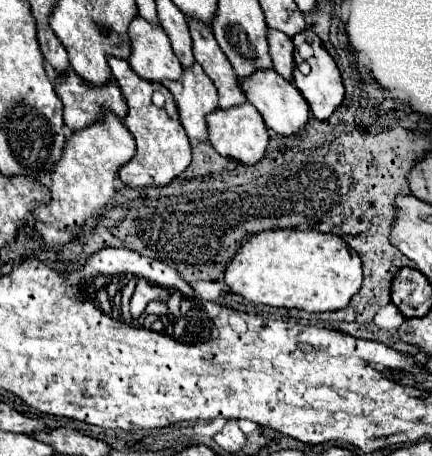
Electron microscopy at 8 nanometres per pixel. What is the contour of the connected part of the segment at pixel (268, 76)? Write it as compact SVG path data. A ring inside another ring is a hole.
M273 68L269 70L257 70L255 74L251 74L245 80L239 80L239 86L245 94L245 98L259 110L259 114L263 116L263 122L267 124L267 128L271 128L273 132L281 134L281 136L289 136L299 132L309 118L309 106L307 100L303 98L303 94L295 88L293 82L285 80L283 76L279 76Z

